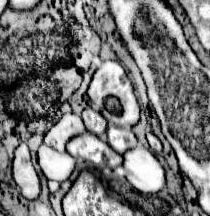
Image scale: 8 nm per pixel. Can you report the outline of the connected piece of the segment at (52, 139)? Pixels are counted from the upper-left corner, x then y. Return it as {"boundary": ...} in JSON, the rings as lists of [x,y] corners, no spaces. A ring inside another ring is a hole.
{"boundary":[[[65,113],[47,133],[45,133],[45,145],[53,145],[57,151],[65,151],[65,145],[71,137],[85,133],[85,125],[79,115]]]}

